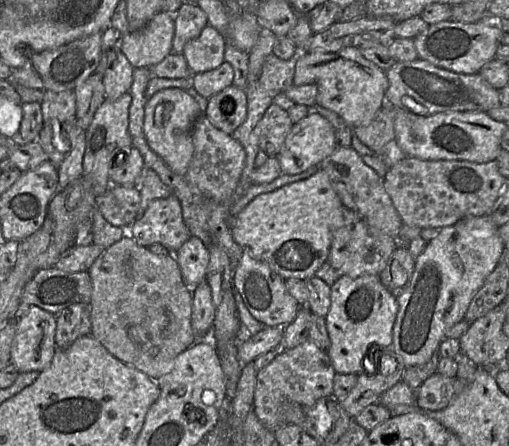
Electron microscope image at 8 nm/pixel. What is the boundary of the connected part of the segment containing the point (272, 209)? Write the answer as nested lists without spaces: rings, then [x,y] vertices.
[[[319,168],[311,177],[287,184],[279,189],[254,198],[237,216],[231,229],[234,240],[253,258],[267,264],[283,279],[298,278],[303,281],[315,276],[328,259],[333,235],[344,222],[344,205],[334,190],[328,174]]]

